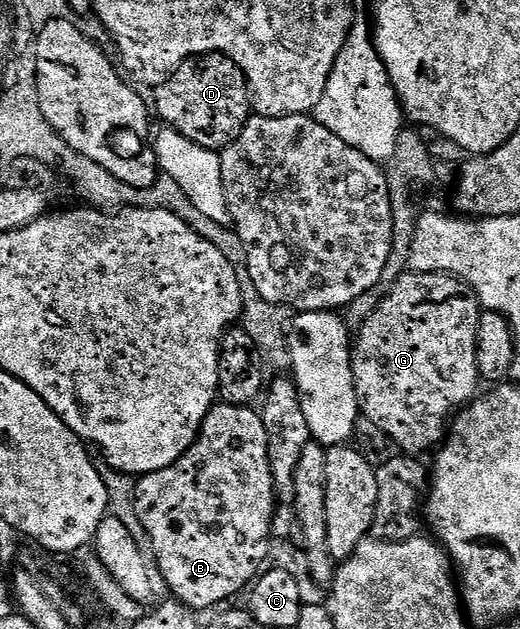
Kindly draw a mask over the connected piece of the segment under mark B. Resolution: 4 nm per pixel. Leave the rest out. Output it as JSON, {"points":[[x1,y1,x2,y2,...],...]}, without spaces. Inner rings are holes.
{"points":[[217,403,217,404,214,404,214,406,213,406,213,408,212,408,212,409,210,409,210,410,209,410,209,413,208,413,208,415,206,415,206,416,205,416,205,422,204,422,204,423,202,423,202,424,201,424,201,429,200,429,200,431,199,431,199,432,198,432,198,433,197,433,197,437,196,437,196,439,194,439,194,440,193,440,193,446,191,446,191,448,189,448,189,452,188,452,188,456,184,456,184,457,180,457,180,459,179,459,179,460,178,460,178,461,176,461,176,462,175,462,175,463,171,463,171,467,163,467,163,471,155,471,155,472,154,472,154,473,146,473,146,474,144,474,144,476,142,476,142,477,141,477,141,478,140,478,140,480,138,480,138,481,137,481,137,482,136,482,136,485,135,485,135,488,134,488,134,490,133,490,133,505,134,505,134,513,135,513,135,515,136,515,136,516,137,516,137,517,138,517,138,523,139,523,139,524,140,524,140,525,141,525,141,532,142,532,142,534,143,534,143,537,144,537,144,539,145,539,145,538,146,538,146,539,147,539,147,540,149,540,149,545,150,545,150,547,151,547,151,548,153,548,153,557,154,557,154,559,155,559,155,560,157,560,157,569,158,569,158,571,159,571,159,572,161,572,161,577,162,577,162,579,163,579,163,580,165,580,165,585,166,585,166,587,167,587,167,588,169,588,169,589,170,589,170,591,171,591,171,592,173,592,173,593,170,593,170,594,172,594,172,596,173,596,173,597,174,597,174,598,176,598,176,600,179,600,179,601,182,601,182,602,183,602,183,603,184,603,184,605,186,605,186,606,187,606,187,607,188,607,188,609,192,609,192,610,194,610,194,611,202,611,202,610,201,610,201,609,209,609,209,608,211,608,211,607,212,607,212,605,217,605,217,604,219,604,219,603,220,603,220,601,225,601,225,600,227,600,227,599,228,599,228,597,231,597,231,596,233,596,233,595,234,595,234,594,235,594,235,593,237,593,237,592,239,592,239,591,240,591,240,589,241,589,241,588,242,588,242,589,241,589,241,592,242,592,242,590,244,590,244,589,245,589,245,588,246,588,246,586,248,586,248,585,249,585,249,584,250,584,250,582,252,582,252,581,253,581,253,580,254,580,254,578,256,578,256,577,257,577,257,576,258,576,258,573,259,573,259,568,258,568,258,569,257,569,257,564,259,564,259,563,260,563,260,561,261,561,261,560,263,560,263,559,264,559,264,557,265,557,265,544,267,544,267,543,268,543,268,545,269,545,269,544,270,544,270,541,271,541,271,538,270,538,270,539,269,539,269,528,271,528,271,527,272,527,272,525,273,525,273,503,274,503,274,504,275,504,275,494,274,494,274,489,273,489,273,481,272,481,272,475,271,475,271,463,269,463,269,462,268,462,268,449,267,449,267,434,266,434,266,432,265,432,265,431,264,431,264,427,263,427,263,419,262,419,262,418,261,418,261,414,260,414,260,412,258,412,258,410,257,410,257,409,256,409,256,408,253,408,253,407,246,407,246,406,244,406,244,405,226,405,226,404,224,404,224,403],[188,456,189,456,189,457,190,457,190,458,192,458,192,457,197,457,197,489,193,489,193,481,192,481,192,479,191,479,191,478,189,478,189,460,190,460,190,458,189,458,189,457,188,457]]}

